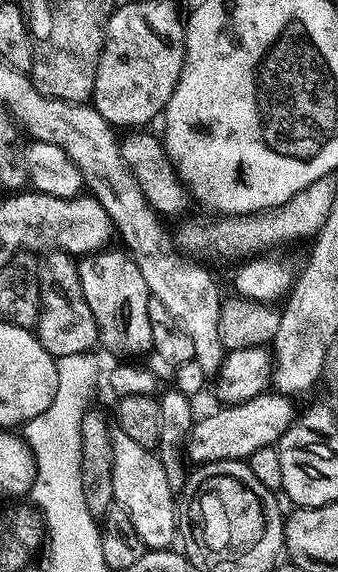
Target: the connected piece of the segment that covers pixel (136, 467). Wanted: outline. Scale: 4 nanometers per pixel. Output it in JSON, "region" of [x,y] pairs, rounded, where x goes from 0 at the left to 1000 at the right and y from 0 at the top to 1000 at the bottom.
{"region":[[[361,759],[331,760],[334,773],[334,864],[340,881],[370,888],[426,960],[494,962],[524,944],[524,888],[518,895],[521,862],[488,836],[488,815],[467,795],[429,780],[405,780],[393,766]]]}

